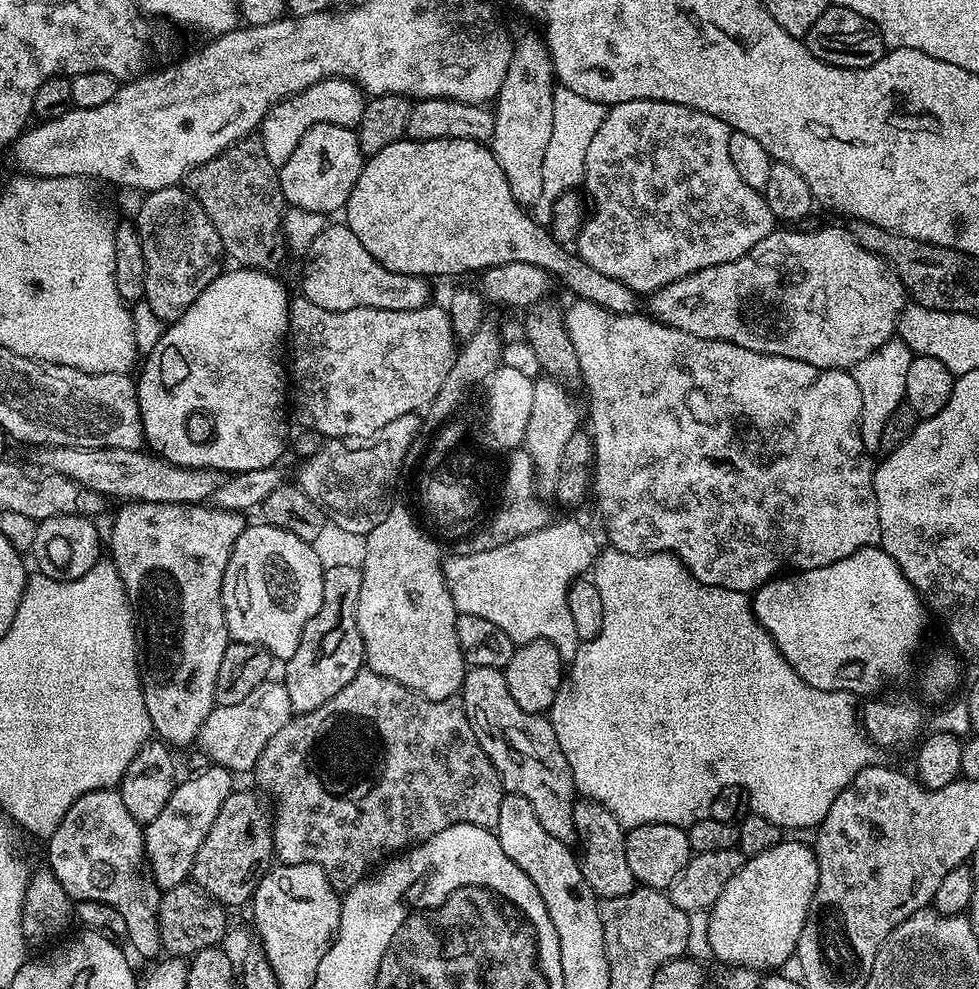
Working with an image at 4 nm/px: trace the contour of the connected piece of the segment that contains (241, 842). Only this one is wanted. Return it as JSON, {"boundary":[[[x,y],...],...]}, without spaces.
{"boundary":[[[233,790],[226,802],[222,802],[218,818],[214,818],[214,826],[210,826],[210,834],[206,834],[206,842],[202,842],[198,850],[191,879],[206,895],[212,896],[220,905],[232,909],[239,904],[247,905],[251,901],[262,869],[271,865],[273,860],[269,801],[256,790]]]}

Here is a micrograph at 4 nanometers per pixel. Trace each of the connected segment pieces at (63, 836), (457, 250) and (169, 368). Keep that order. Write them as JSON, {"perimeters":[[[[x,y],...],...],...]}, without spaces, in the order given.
{"perimeters":[[[[103,788],[82,794],[82,798],[66,810],[62,822],[58,822],[58,830],[47,837],[46,844],[47,867],[73,901],[89,900],[114,906],[114,910],[122,914],[122,922],[126,922],[126,940],[132,943],[131,951],[140,956],[161,955],[159,902],[162,890],[146,867],[143,827],[130,818],[130,810],[126,810],[119,791]]],[[[405,138],[386,146],[386,150],[378,150],[378,154],[365,159],[358,182],[354,190],[350,190],[347,212],[346,223],[362,246],[386,270],[398,274],[427,278],[460,276],[463,272],[480,274],[486,268],[497,268],[510,262],[526,262],[546,270],[559,283],[561,280],[576,300],[589,300],[608,312],[631,316],[642,304],[641,297],[629,284],[598,274],[594,266],[582,262],[580,256],[570,254],[563,243],[553,239],[547,227],[532,219],[525,205],[519,204],[514,194],[510,194],[510,182],[506,182],[506,174],[502,174],[502,166],[498,166],[498,158],[494,158],[491,147],[479,140]]],[[[239,266],[233,267],[231,270],[233,272],[227,272],[227,270],[221,271],[220,274],[206,286],[205,290],[202,291],[202,294],[198,294],[198,298],[194,299],[193,304],[190,305],[176,321],[169,323],[167,327],[163,329],[161,337],[158,338],[157,345],[154,346],[152,352],[146,356],[146,359],[144,360],[144,369],[141,370],[140,376],[138,375],[138,379],[136,380],[136,397],[138,398],[138,406],[140,407],[140,422],[144,427],[143,443],[147,445],[155,455],[164,457],[165,460],[168,460],[172,464],[177,464],[183,468],[213,468],[215,472],[223,472],[225,474],[262,470],[263,468],[271,468],[279,465],[280,455],[283,454],[284,448],[286,452],[286,449],[290,444],[290,432],[288,436],[288,420],[284,417],[284,400],[286,404],[286,337],[289,335],[288,309],[290,307],[290,295],[288,296],[287,290],[272,277],[275,275],[269,274],[267,271],[258,268],[241,268]]]]}

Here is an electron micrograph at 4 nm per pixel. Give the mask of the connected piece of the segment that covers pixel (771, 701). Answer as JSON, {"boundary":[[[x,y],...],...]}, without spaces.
{"boundary":[[[609,547],[608,552],[601,551],[597,555],[594,565],[594,582],[598,586],[598,594],[602,594],[602,630],[592,639],[585,640],[580,645],[580,649],[576,652],[576,657],[570,662],[572,668],[572,696],[561,694],[557,697],[550,709],[550,719],[552,721],[552,729],[558,738],[558,746],[562,746],[562,754],[566,754],[566,762],[570,762],[570,770],[572,777],[576,783],[577,793],[580,793],[587,799],[594,800],[606,806],[606,810],[610,810],[610,814],[614,814],[614,818],[618,818],[618,822],[625,828],[637,828],[643,824],[673,824],[679,828],[688,829],[694,822],[698,822],[702,818],[706,818],[712,814],[712,803],[714,798],[723,788],[742,788],[748,794],[749,809],[755,815],[766,818],[770,822],[777,824],[782,830],[788,828],[809,828],[815,829],[826,818],[826,814],[830,810],[830,806],[834,806],[834,798],[838,798],[838,794],[842,794],[842,790],[846,790],[846,786],[852,784],[852,779],[861,772],[863,768],[868,767],[877,759],[877,745],[868,739],[868,733],[862,727],[861,717],[858,715],[858,704],[851,692],[831,692],[830,690],[814,690],[814,686],[810,686],[810,682],[806,682],[802,678],[798,678],[798,674],[794,670],[794,666],[790,666],[790,662],[786,662],[786,658],[778,650],[778,646],[774,642],[774,638],[770,638],[770,634],[758,622],[758,618],[752,609],[752,602],[747,592],[739,592],[738,590],[726,590],[725,588],[707,588],[705,584],[698,583],[688,571],[688,567],[682,563],[677,556],[671,552],[648,552],[644,556],[635,556],[634,554],[626,554],[622,550]]]}

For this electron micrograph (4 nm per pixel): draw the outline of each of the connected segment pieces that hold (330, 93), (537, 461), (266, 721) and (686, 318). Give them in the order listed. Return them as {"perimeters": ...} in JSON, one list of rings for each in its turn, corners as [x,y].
{"perimeters":[[[[330,76],[311,84],[303,92],[280,100],[271,112],[264,115],[264,123],[259,129],[258,137],[262,143],[262,151],[266,158],[273,162],[283,162],[288,159],[288,154],[294,150],[298,142],[302,142],[302,134],[319,124],[333,124],[353,130],[359,128],[366,103],[365,93],[359,84],[344,79],[342,76]]],[[[540,378],[535,381],[533,409],[522,445],[523,451],[528,453],[532,465],[536,468],[540,494],[545,498],[555,493],[562,454],[566,454],[566,442],[570,442],[570,438],[581,427],[582,408],[580,412],[575,398],[564,388],[567,387],[561,381],[551,378]]],[[[269,678],[254,690],[248,697],[242,698],[232,706],[217,705],[212,708],[197,736],[197,745],[213,759],[217,767],[223,767],[233,774],[251,773],[262,754],[266,744],[274,734],[286,726],[294,716],[290,694],[286,694],[286,686],[279,679]]],[[[816,228],[813,232],[792,232],[796,230],[774,230],[762,242],[758,242],[742,258],[734,262],[726,262],[718,266],[710,266],[682,278],[678,282],[670,282],[651,293],[646,300],[646,308],[652,319],[659,324],[670,326],[674,330],[682,330],[686,334],[694,334],[694,338],[706,338],[707,340],[721,340],[722,342],[734,342],[734,346],[746,346],[746,350],[758,350],[758,354],[770,354],[782,358],[794,358],[806,362],[810,366],[819,368],[843,368],[851,370],[856,367],[862,358],[869,356],[874,350],[878,350],[890,339],[897,335],[900,316],[906,307],[906,293],[904,284],[900,281],[900,275],[893,270],[892,265],[878,254],[870,254],[852,237],[851,231],[844,228]]]]}

